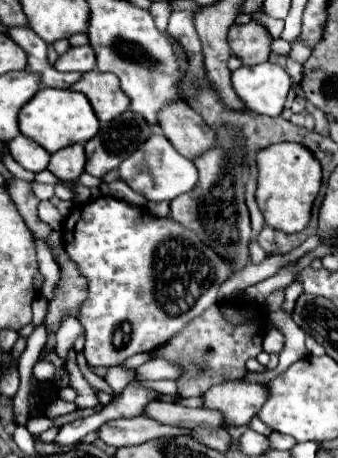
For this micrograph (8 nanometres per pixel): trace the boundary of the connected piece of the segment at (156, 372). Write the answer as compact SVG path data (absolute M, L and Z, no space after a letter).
M154 358L154 360L148 360L146 364L142 364L138 370L136 370L136 376L142 376L142 380L172 380L176 382L180 376L182 376L184 368L170 362L170 360L164 360L164 358Z

